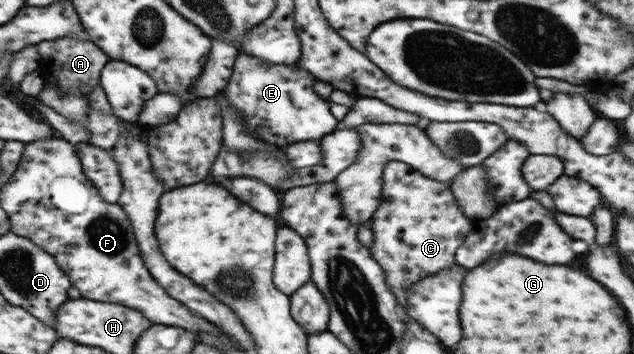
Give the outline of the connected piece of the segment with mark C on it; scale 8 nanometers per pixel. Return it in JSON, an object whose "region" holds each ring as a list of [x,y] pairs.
{"region":[[[388,162],[384,166],[382,178],[382,202],[367,225],[374,231],[374,246],[370,246],[370,252],[386,273],[386,285],[398,297],[399,304],[405,310],[408,287],[412,283],[454,265],[456,249],[471,231],[471,220],[460,210],[449,185],[426,178],[409,164]]]}

